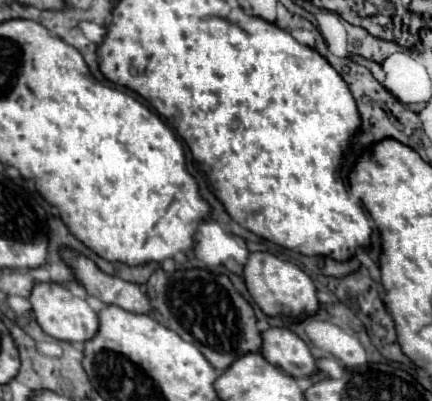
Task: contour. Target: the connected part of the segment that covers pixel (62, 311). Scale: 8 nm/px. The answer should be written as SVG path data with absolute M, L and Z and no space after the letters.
M36 282L34 290L28 296L32 304L32 314L36 316L36 322L40 328L56 338L66 342L86 342L90 340L98 330L98 314L86 304L86 300L72 296L62 284L56 282Z

